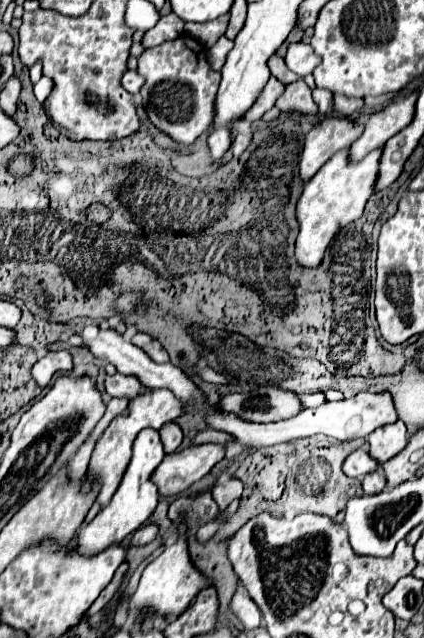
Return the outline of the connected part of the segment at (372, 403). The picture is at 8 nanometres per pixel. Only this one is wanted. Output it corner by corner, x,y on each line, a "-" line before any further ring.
363,391
363,393
357,393
355,397
349,397
349,399
341,399
341,401
335,401
335,403
323,403
319,407
305,409
299,415
295,415
293,419
283,419
283,421
277,421
277,423
247,423
247,421
241,421
237,415
223,415
221,411
215,411
213,407
209,407
205,411
205,417
207,417
209,427
231,433
245,447
259,449
259,447
265,447
265,445
277,445
277,443
309,437
309,435
315,435
315,433
323,433
323,435
333,437
337,441
367,437
377,427
395,423
397,411
393,407
389,393

